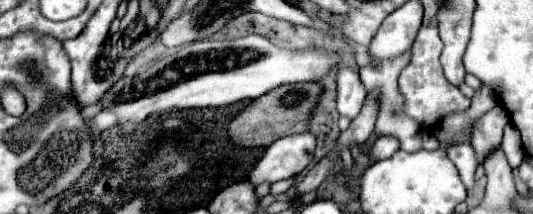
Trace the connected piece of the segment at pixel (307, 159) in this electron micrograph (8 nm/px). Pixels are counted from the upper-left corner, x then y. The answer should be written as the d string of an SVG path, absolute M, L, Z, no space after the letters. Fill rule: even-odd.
M299 133L277 139L267 147L265 155L255 163L247 181L253 187L261 183L277 183L299 175L313 159L315 137L311 133Z

